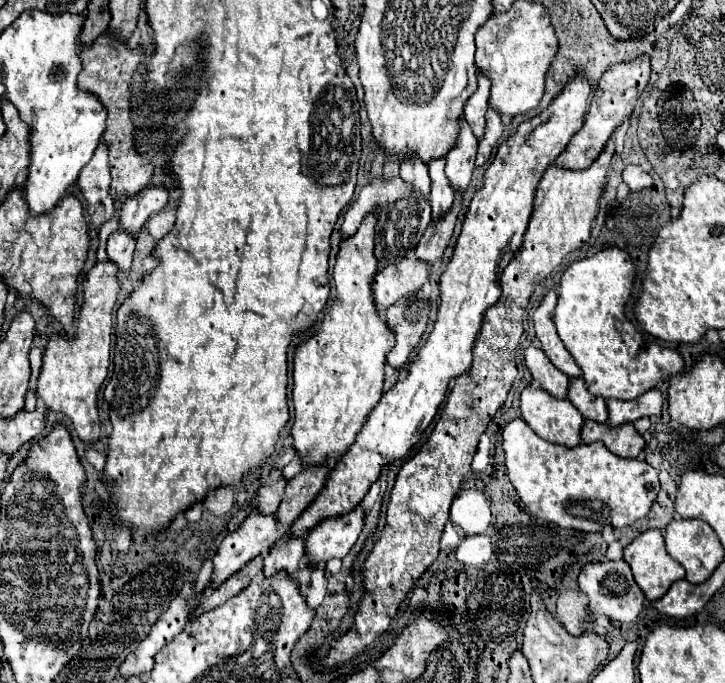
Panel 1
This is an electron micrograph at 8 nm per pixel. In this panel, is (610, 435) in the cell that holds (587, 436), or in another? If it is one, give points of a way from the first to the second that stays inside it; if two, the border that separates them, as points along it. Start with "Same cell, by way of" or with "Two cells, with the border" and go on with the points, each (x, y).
Same cell, by way of (598, 431)

